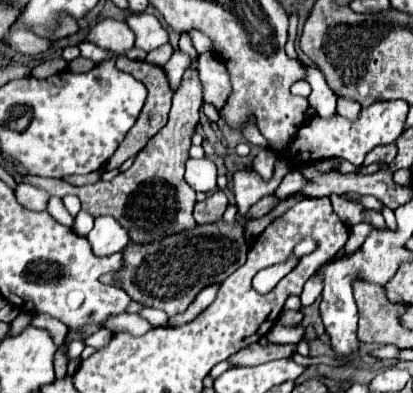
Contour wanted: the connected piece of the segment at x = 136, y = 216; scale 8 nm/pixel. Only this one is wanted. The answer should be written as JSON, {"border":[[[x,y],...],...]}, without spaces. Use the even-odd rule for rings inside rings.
{"border":[[[197,59],[191,61],[185,71],[179,89],[173,95],[173,107],[169,113],[167,125],[139,151],[131,169],[119,173],[111,181],[97,181],[85,187],[71,187],[71,184],[52,178],[33,175],[21,175],[24,183],[39,187],[52,196],[63,198],[68,194],[77,195],[81,205],[93,217],[113,215],[121,225],[129,231],[131,243],[149,243],[181,229],[191,229],[195,223],[193,207],[195,207],[195,191],[185,183],[185,161],[189,159],[187,151],[191,147],[191,135],[199,123],[199,111],[203,105],[203,85],[199,81]]]}

